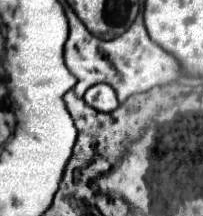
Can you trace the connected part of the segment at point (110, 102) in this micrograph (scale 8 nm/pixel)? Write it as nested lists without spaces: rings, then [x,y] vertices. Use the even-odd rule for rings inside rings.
[[[92,85],[92,89],[86,91],[84,95],[84,101],[94,107],[96,111],[102,111],[102,113],[112,113],[114,109],[118,109],[118,99],[116,99],[116,93],[110,85]]]

